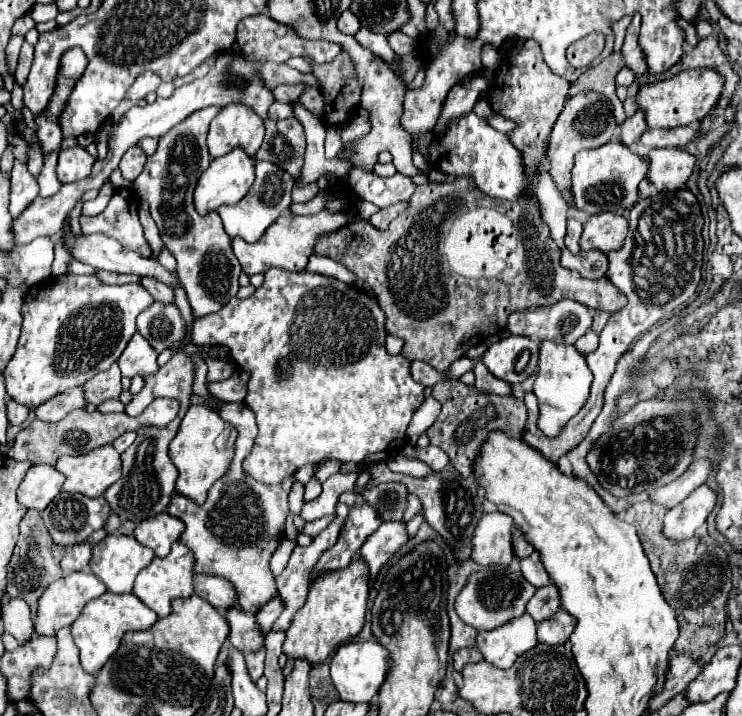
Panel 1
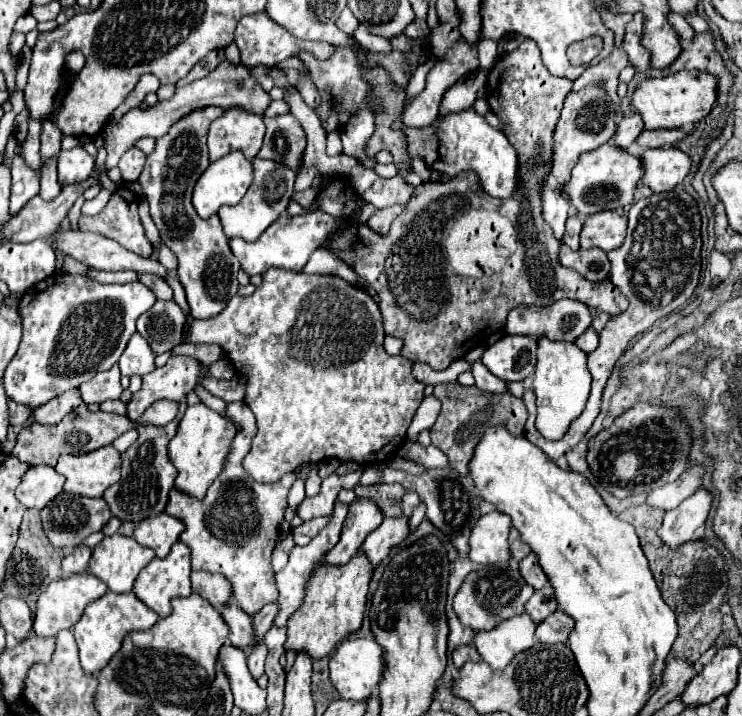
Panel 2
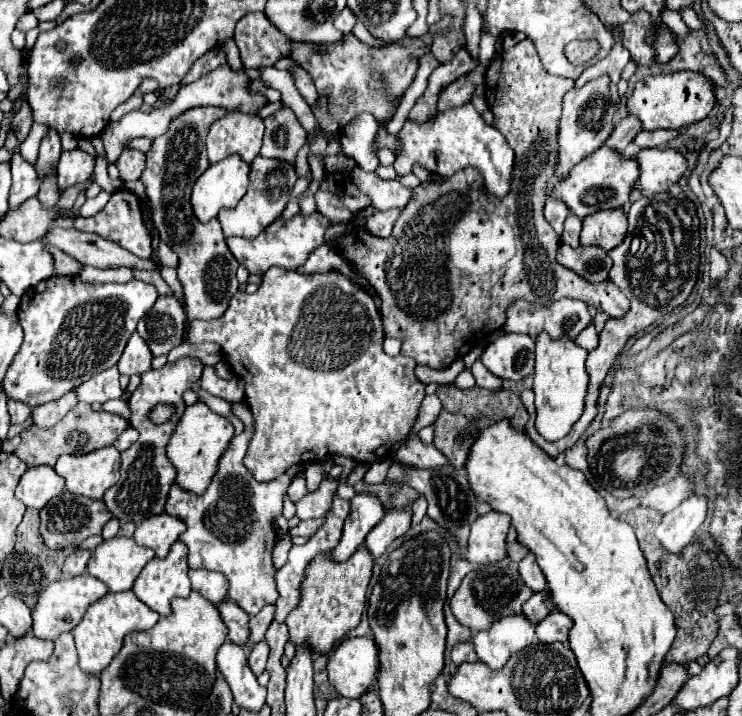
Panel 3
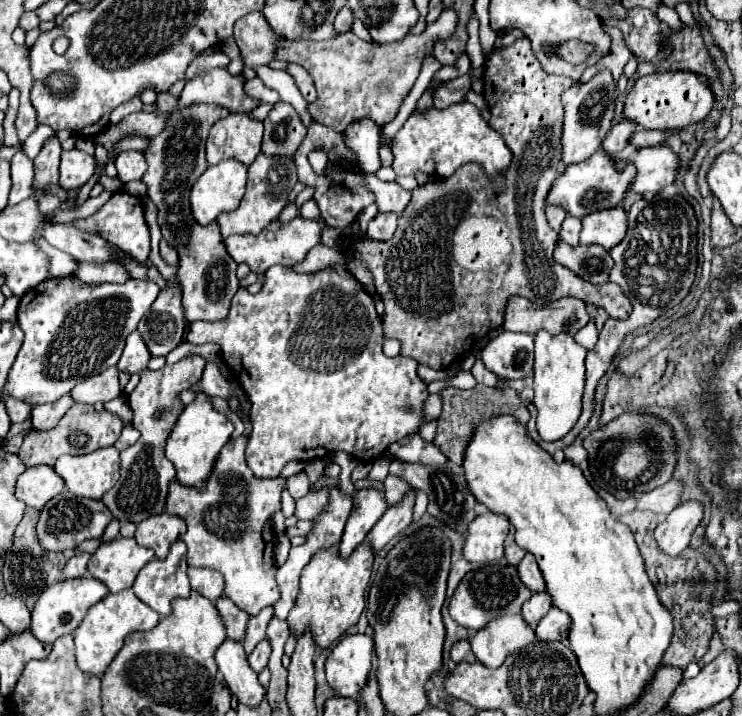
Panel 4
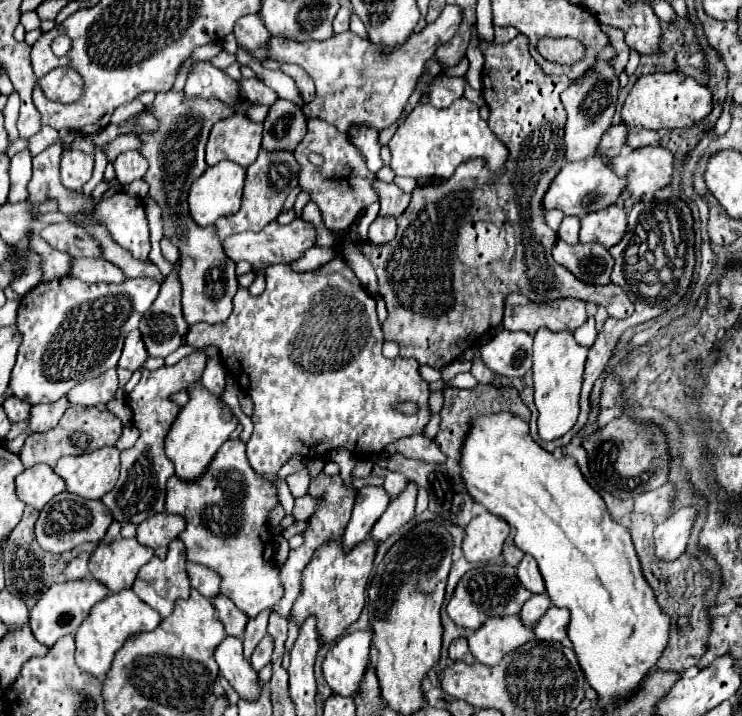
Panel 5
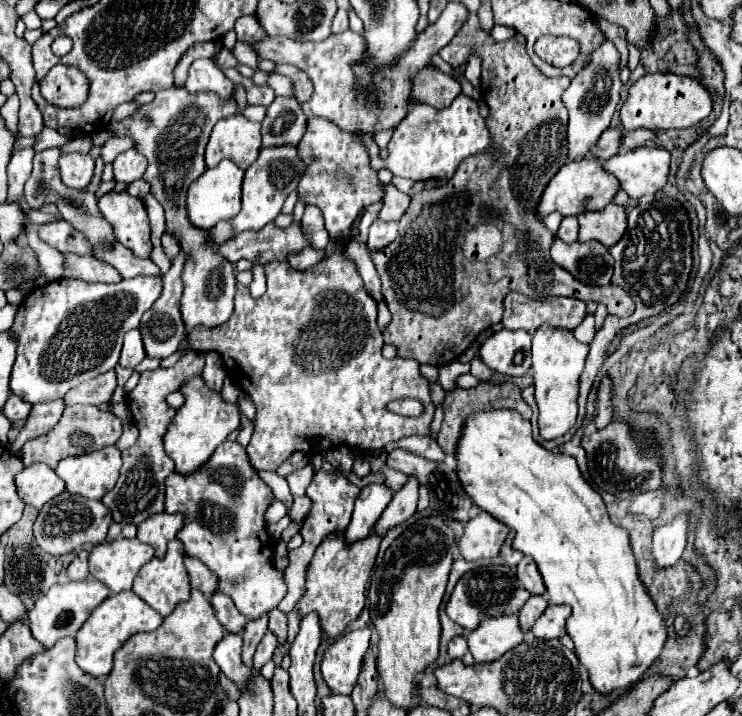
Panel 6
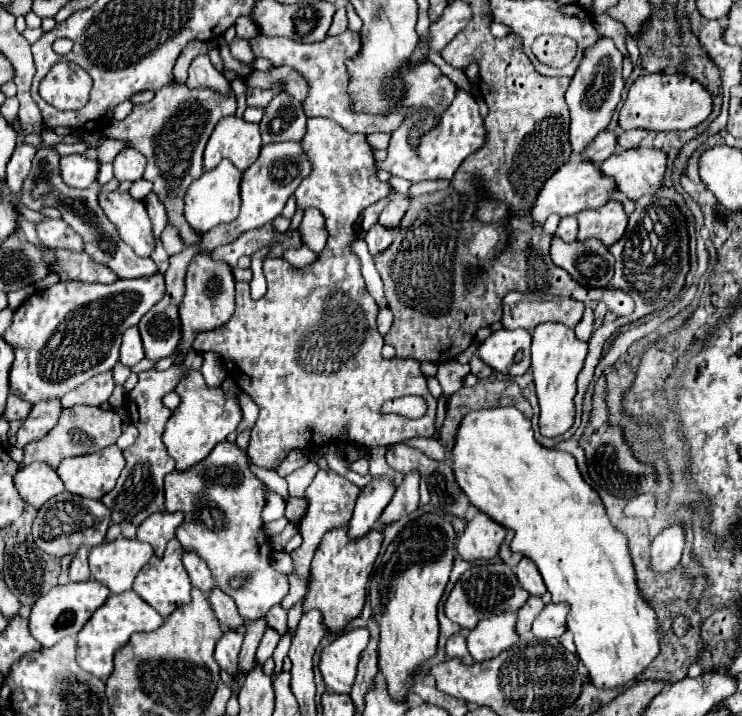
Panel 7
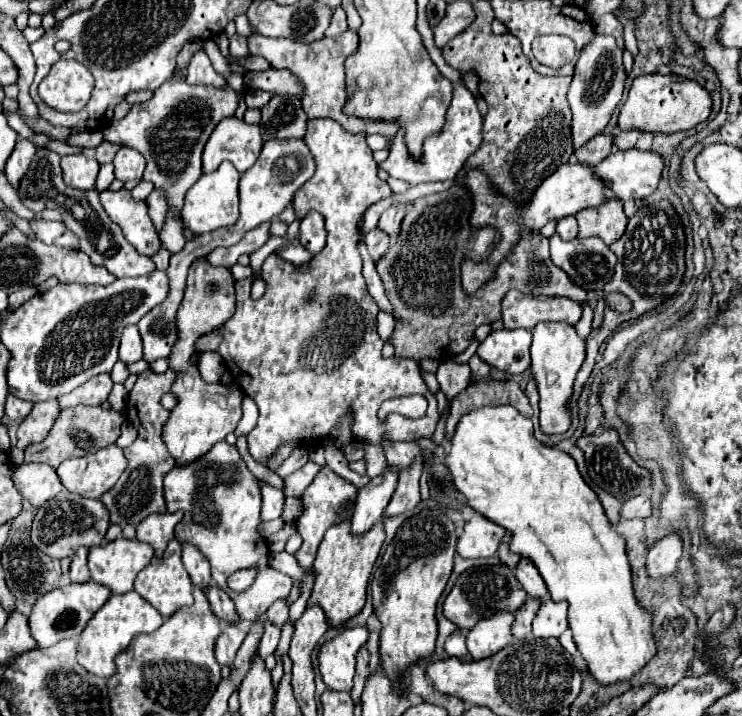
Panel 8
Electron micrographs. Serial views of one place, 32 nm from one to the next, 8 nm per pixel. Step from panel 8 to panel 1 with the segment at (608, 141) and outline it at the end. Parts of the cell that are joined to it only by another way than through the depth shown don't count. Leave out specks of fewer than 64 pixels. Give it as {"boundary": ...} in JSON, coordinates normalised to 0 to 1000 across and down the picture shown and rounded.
{"boundary":[[[857,156],[854,162],[844,165],[836,176],[836,193],[833,198],[841,204],[849,204],[857,193],[865,190],[865,184],[871,182],[871,168],[868,168],[868,156]]]}

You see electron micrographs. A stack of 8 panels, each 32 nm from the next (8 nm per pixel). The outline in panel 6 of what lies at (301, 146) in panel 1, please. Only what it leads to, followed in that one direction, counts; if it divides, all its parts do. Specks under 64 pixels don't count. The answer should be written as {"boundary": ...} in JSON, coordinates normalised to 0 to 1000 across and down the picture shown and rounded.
{"boundary":[[[372,134],[353,168],[353,204],[402,201],[412,184],[412,162],[404,142],[391,134]]]}

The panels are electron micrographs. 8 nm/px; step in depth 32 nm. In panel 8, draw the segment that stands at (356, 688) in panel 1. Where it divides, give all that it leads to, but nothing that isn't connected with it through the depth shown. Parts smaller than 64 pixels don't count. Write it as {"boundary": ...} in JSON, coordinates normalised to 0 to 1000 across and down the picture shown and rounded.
{"boundary":[[[491,874],[466,877],[447,894],[442,894],[429,911],[429,933],[437,955],[453,966],[472,966],[480,911],[496,891],[496,880]]]}

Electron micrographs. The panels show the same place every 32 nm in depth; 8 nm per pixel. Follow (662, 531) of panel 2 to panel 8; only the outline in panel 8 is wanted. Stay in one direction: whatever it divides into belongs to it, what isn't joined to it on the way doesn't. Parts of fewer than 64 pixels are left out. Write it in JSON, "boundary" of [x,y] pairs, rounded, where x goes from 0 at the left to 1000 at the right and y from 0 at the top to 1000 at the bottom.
{"boundary":[[[900,743],[873,771],[871,799],[879,810],[895,810],[911,799],[911,788],[919,774],[919,751],[914,743]]]}

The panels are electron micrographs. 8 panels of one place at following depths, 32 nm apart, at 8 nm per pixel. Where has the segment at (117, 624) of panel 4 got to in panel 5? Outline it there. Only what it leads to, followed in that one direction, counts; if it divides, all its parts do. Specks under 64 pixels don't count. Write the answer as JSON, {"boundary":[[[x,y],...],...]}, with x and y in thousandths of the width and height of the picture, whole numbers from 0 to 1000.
{"boundary":[[[178,824],[143,832],[135,844],[124,849],[119,863],[102,883],[102,927],[108,930],[108,936],[129,947],[140,947],[148,936],[154,913],[164,905],[170,891],[186,883],[208,880],[216,872],[216,866],[216,858],[205,852],[197,841],[191,841]]]}

